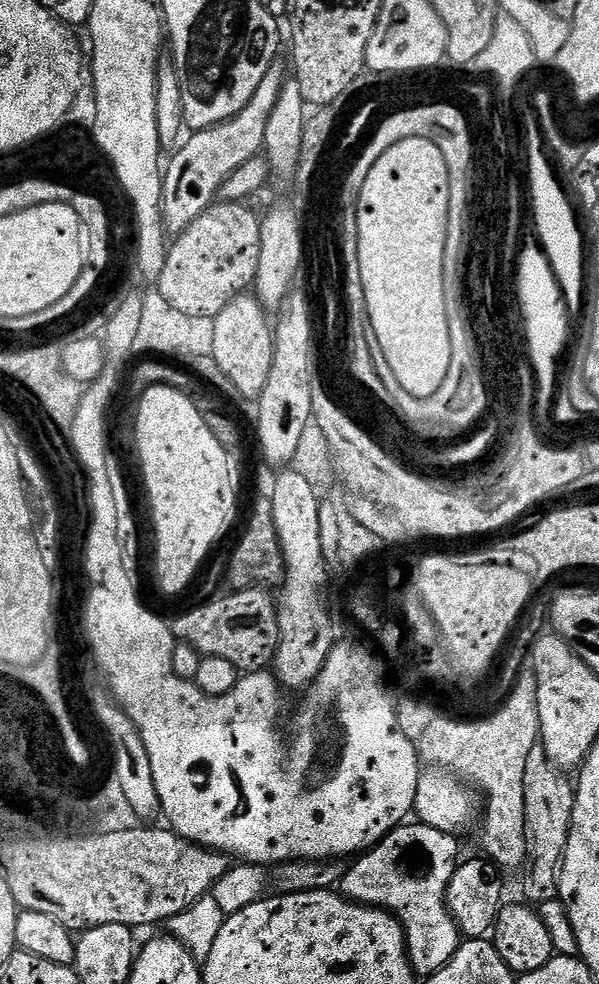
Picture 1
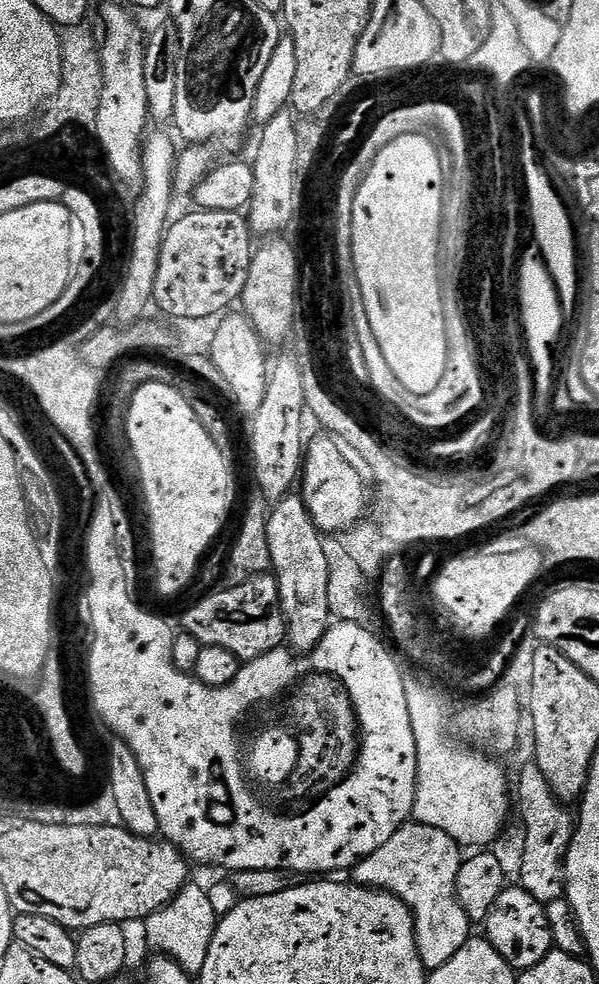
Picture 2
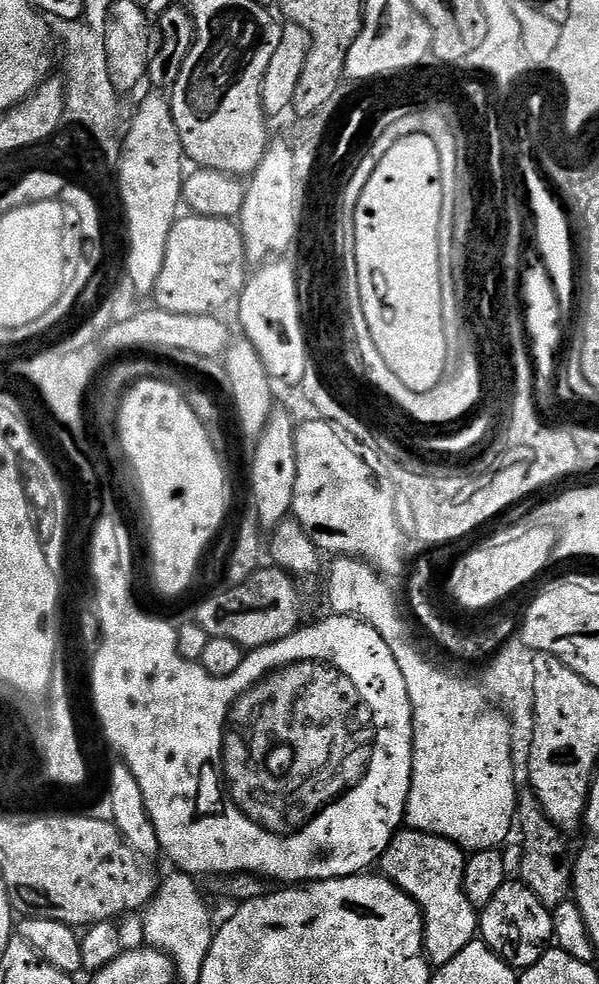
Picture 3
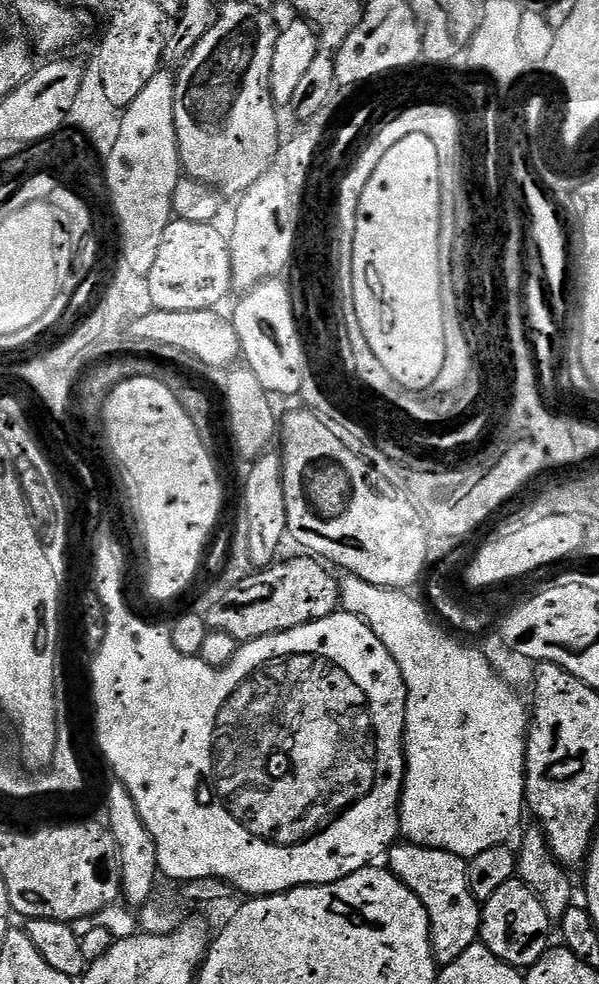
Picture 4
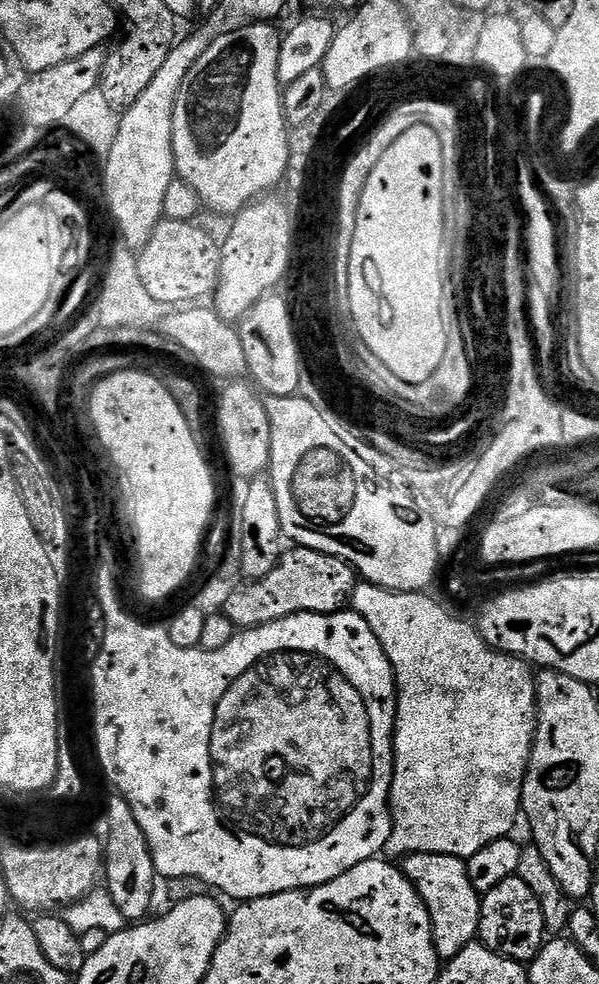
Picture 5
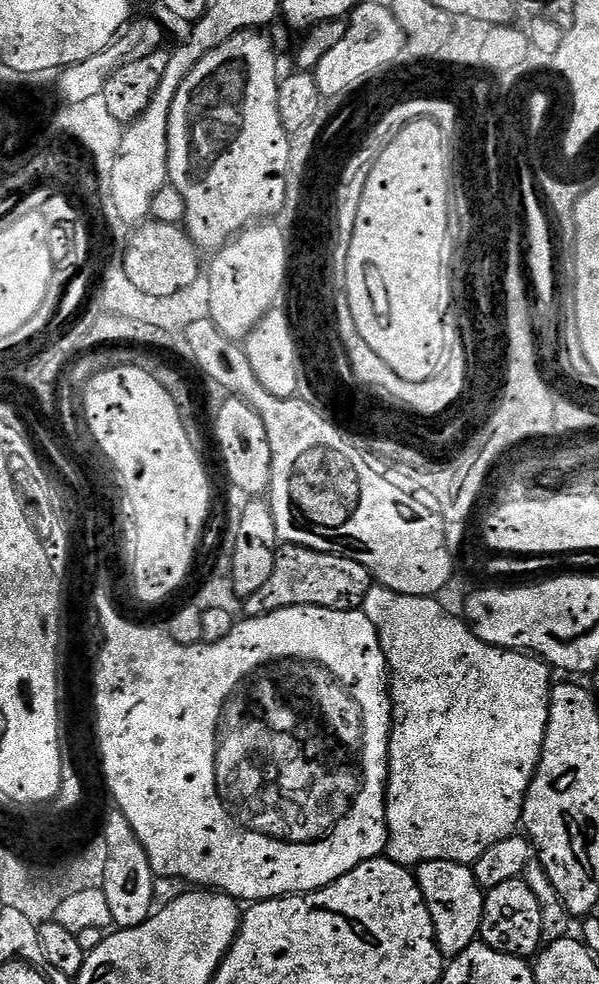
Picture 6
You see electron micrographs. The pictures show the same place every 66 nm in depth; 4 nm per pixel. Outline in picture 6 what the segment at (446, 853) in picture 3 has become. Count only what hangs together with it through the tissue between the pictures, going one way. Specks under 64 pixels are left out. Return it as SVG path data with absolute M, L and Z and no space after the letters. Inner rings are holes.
M435 860L415 865L414 875L434 922L436 945L440 947L441 956L457 956L471 944L477 943L486 892L476 881L471 867L449 860Z

